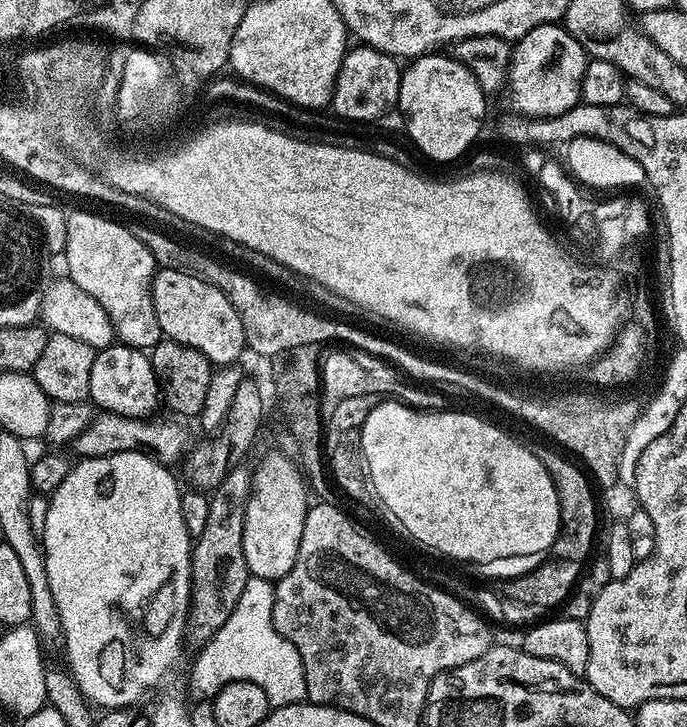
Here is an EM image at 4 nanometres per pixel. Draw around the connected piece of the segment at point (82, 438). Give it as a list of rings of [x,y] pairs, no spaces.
[[[101,411],[93,415],[90,426],[78,434],[70,448],[77,457],[89,460],[90,458],[102,458],[110,454],[126,454],[137,452],[154,458],[160,464],[176,466],[185,459],[189,451],[188,432],[175,419],[156,420],[157,418],[145,418],[143,416],[123,416],[117,412]]]

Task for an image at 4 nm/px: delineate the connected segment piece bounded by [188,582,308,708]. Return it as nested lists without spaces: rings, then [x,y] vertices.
[[[250,582],[246,590],[242,590],[242,598],[238,598],[238,606],[234,606],[234,614],[226,618],[222,630],[218,630],[212,639],[206,641],[199,649],[196,662],[192,666],[192,674],[188,678],[188,688],[192,691],[192,700],[196,702],[208,702],[217,696],[226,684],[230,682],[254,682],[254,686],[262,686],[266,690],[266,698],[272,708],[281,708],[291,704],[305,703],[308,691],[306,690],[306,678],[302,658],[296,647],[274,626],[274,598],[275,587],[268,582]]]

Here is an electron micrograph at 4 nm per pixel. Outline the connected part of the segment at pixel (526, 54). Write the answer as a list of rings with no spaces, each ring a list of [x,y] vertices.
[[[559,23],[534,26],[522,37],[515,41],[512,50],[512,61],[508,67],[508,82],[506,97],[513,113],[518,116],[532,116],[541,120],[547,116],[557,116],[574,105],[581,103],[580,91],[582,90],[582,74],[586,74],[586,66],[590,57],[580,43],[571,36]]]

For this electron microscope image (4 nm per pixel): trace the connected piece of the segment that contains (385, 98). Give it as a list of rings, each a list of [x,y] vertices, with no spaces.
[[[352,46],[344,53],[342,66],[338,70],[336,85],[332,91],[331,111],[336,111],[344,120],[376,120],[384,116],[388,111],[397,107],[400,98],[400,73],[402,71],[397,57],[388,56],[385,52],[379,52],[377,48],[367,46]]]

